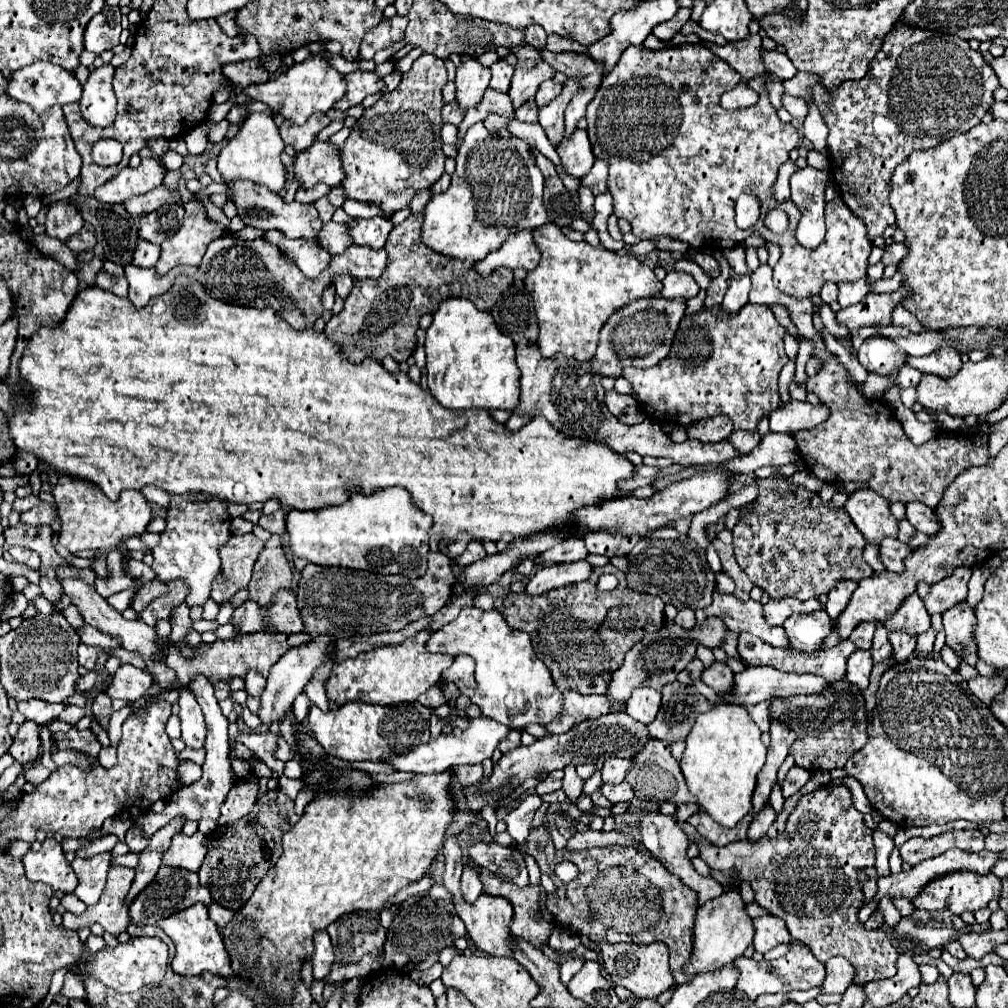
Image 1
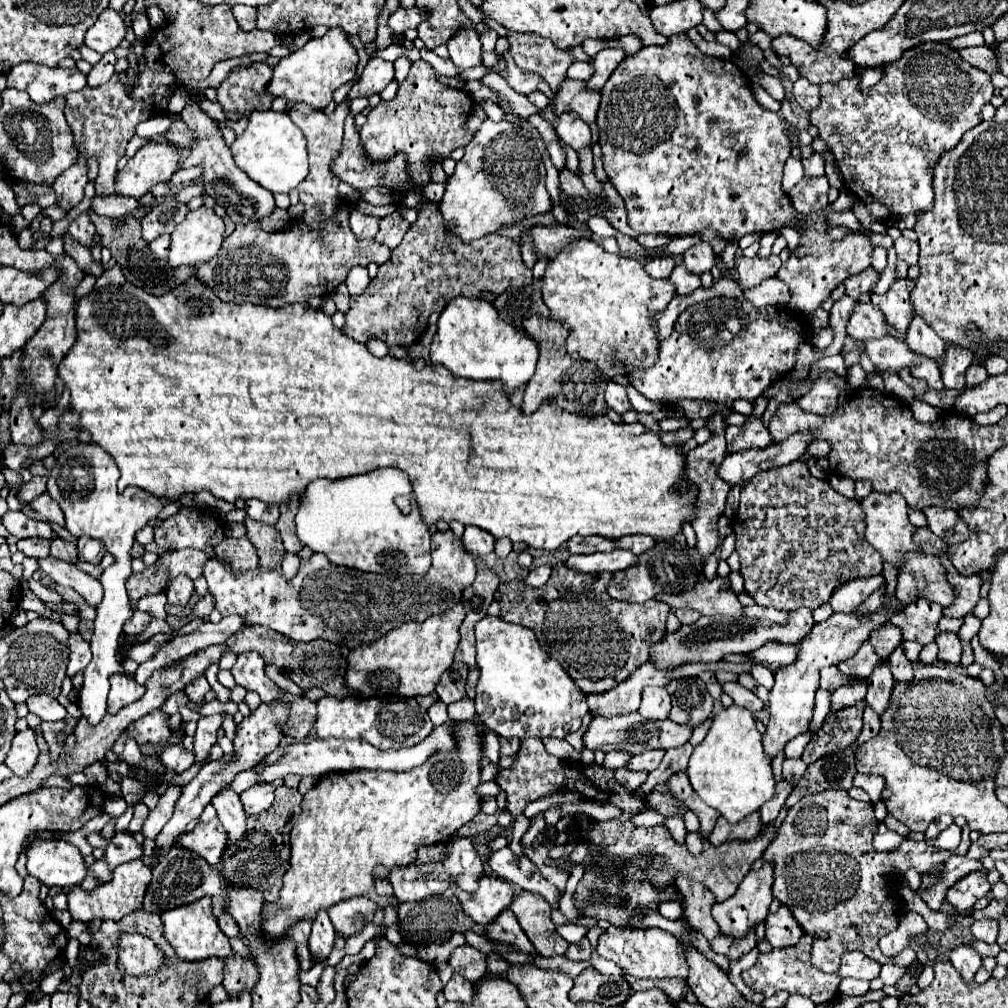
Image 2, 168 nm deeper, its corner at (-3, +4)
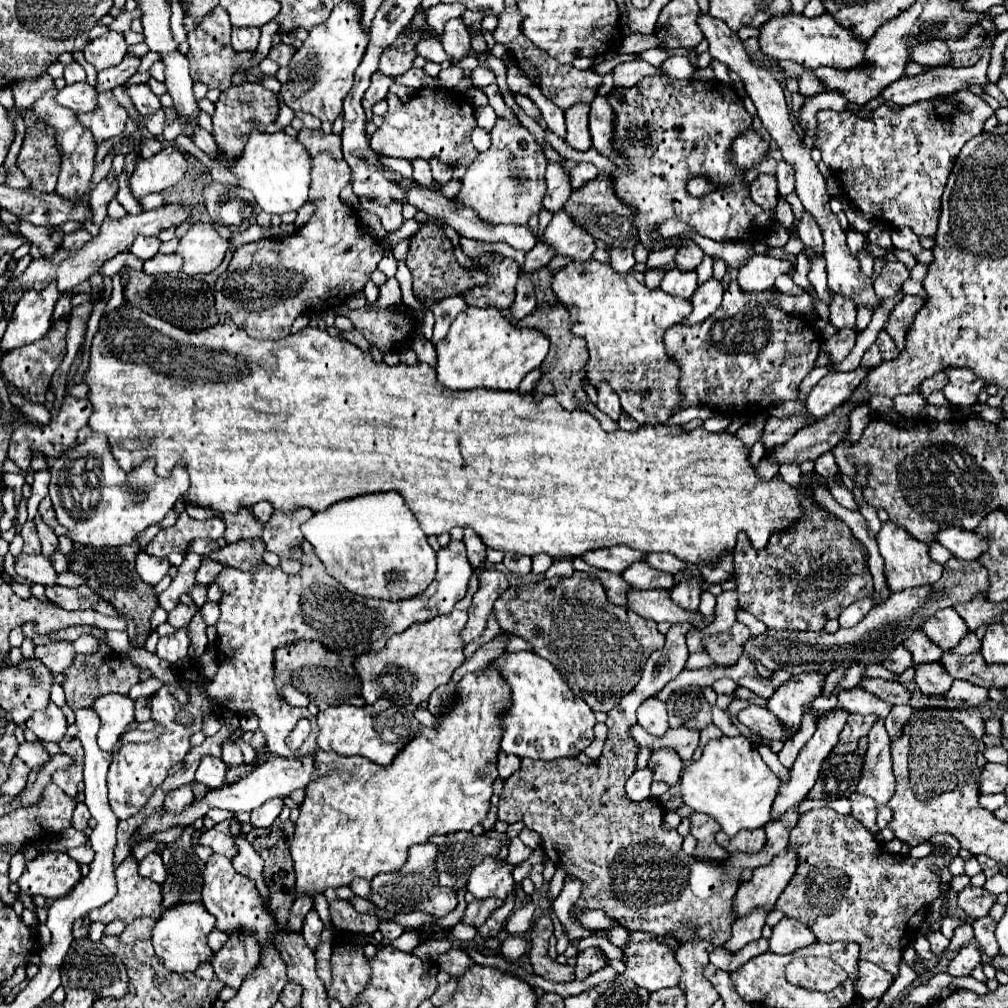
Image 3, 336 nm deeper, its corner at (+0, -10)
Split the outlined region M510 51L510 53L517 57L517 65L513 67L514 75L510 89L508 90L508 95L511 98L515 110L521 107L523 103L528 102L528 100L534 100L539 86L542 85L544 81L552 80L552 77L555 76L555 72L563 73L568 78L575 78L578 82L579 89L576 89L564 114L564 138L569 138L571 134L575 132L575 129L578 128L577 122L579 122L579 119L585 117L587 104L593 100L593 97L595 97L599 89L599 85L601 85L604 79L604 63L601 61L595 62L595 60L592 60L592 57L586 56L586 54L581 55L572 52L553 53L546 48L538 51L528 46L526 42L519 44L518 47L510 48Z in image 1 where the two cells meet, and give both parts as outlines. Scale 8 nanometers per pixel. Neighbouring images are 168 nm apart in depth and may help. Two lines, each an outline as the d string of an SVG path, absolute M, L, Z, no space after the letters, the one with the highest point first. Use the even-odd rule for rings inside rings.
M526 42L510 48L510 51L517 57L517 65L513 67L514 75L508 95L517 110L528 100L534 100L539 86L544 81L552 80L556 71L541 58L537 49L528 46Z
M546 48L539 52L541 58L547 61L551 68L563 73L568 78L575 78L579 84L579 89L576 89L564 114L564 138L569 138L578 128L579 119L585 117L587 104L593 100L604 79L604 63L595 62L586 54L553 53Z

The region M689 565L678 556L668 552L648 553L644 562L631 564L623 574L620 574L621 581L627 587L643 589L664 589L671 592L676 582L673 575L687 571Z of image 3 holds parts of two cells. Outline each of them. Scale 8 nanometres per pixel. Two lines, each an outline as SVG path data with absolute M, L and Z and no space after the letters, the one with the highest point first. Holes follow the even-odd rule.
M668 552L648 553L644 562L647 562L648 565L655 569L659 569L659 571L664 571L671 575L677 575L689 569L686 561L682 561L678 556Z
M637 562L631 564L623 574L620 574L621 581L627 587L636 587L643 589L664 589L664 591L671 592L675 588L676 582L673 575L667 572L659 571L648 565L647 562Z

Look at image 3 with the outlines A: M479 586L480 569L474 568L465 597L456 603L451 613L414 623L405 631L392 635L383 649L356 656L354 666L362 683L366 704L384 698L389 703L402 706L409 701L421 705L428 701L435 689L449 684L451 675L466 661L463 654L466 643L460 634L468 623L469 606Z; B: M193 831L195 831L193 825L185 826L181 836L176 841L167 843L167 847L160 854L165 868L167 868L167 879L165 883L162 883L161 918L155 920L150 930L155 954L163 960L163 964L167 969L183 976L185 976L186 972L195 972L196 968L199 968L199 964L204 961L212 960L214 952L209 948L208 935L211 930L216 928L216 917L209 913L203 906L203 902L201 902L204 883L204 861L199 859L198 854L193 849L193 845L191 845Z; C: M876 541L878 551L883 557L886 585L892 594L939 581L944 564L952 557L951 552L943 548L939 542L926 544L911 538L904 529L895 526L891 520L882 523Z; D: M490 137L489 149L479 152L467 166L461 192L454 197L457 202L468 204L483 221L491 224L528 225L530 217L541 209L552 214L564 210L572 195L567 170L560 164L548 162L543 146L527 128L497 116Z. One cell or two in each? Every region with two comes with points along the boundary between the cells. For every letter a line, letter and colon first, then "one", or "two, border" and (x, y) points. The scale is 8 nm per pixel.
A: one
B: two, border (200, 902), (179, 902), (162, 910)
C: two, border (929, 544), (928, 554), (937, 562), (943, 564)
D: two, border (548, 162), (544, 174), (545, 191), (541, 199), (542, 208)

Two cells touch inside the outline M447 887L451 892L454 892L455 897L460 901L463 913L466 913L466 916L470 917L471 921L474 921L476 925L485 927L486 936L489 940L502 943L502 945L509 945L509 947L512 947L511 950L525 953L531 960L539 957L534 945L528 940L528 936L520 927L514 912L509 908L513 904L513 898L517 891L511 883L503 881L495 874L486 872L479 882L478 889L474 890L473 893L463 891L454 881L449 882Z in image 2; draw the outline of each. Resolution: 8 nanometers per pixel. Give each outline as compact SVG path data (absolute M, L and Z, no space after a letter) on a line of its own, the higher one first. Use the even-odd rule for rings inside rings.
M488 872L473 893L463 891L454 881L449 882L447 887L460 901L463 913L466 913L476 925L485 928L497 921L498 916L505 909L509 909L517 891L508 881L503 881Z
M510 908L500 913L497 921L486 926L485 930L487 938L492 942L509 945L509 947L512 947L511 950L525 953L531 960L539 957L539 953L537 953L534 945L528 940L528 936L520 927L514 912Z

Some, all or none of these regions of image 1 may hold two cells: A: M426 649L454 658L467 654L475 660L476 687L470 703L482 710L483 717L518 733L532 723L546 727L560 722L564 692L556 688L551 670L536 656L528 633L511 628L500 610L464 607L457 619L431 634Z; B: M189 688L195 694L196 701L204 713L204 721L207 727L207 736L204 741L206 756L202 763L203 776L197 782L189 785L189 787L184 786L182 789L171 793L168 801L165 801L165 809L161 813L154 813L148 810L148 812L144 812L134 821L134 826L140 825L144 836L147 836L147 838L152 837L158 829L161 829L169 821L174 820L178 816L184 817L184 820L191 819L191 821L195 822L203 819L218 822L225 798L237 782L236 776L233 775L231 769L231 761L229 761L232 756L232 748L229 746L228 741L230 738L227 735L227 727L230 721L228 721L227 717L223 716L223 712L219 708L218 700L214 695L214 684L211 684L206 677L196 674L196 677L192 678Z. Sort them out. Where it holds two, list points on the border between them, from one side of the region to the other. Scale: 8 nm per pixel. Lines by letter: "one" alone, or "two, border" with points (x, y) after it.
A: one
B: one

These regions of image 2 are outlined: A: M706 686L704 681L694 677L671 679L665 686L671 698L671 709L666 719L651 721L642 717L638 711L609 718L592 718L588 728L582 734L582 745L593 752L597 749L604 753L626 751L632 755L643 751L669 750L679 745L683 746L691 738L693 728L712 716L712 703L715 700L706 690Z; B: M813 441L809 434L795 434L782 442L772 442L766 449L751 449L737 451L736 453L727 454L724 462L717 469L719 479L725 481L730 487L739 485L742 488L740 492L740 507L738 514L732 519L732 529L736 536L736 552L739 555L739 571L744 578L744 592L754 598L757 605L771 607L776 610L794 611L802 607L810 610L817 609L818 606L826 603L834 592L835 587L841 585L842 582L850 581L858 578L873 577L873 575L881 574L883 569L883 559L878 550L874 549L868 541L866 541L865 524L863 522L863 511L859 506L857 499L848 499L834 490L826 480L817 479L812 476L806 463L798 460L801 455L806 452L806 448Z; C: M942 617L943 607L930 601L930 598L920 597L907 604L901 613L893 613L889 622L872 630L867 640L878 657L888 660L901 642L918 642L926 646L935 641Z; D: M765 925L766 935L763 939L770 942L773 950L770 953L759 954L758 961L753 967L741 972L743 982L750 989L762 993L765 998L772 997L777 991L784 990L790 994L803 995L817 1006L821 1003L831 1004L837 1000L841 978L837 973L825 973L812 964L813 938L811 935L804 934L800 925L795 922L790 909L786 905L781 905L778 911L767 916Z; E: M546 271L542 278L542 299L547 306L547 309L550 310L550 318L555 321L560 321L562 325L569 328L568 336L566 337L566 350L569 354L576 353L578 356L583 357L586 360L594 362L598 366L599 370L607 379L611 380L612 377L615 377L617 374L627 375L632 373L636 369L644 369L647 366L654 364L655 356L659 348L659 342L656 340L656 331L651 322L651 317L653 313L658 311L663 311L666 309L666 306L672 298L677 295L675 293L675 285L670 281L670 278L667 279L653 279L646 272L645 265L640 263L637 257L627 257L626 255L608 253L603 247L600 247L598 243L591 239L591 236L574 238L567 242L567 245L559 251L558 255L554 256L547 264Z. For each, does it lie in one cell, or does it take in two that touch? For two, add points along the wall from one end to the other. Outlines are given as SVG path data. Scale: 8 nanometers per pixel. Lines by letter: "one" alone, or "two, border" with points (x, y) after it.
A: two, border (666, 718), (679, 724), (690, 724), (693, 727)
B: two, border (797, 460), (761, 470), (741, 487)
C: two, border (889, 622), (898, 629), (904, 640)
D: two, border (805, 934), (794, 944), (773, 948)
E: one

